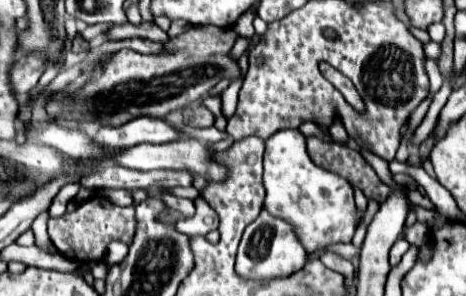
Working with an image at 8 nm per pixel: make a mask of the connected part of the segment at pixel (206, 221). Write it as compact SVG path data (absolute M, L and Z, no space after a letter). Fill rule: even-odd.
M199 196L195 200L195 216L191 218L179 221L175 225L178 232L193 236L193 234L207 234L211 230L215 230L219 226L219 220L217 220L217 214L213 212L213 208Z

